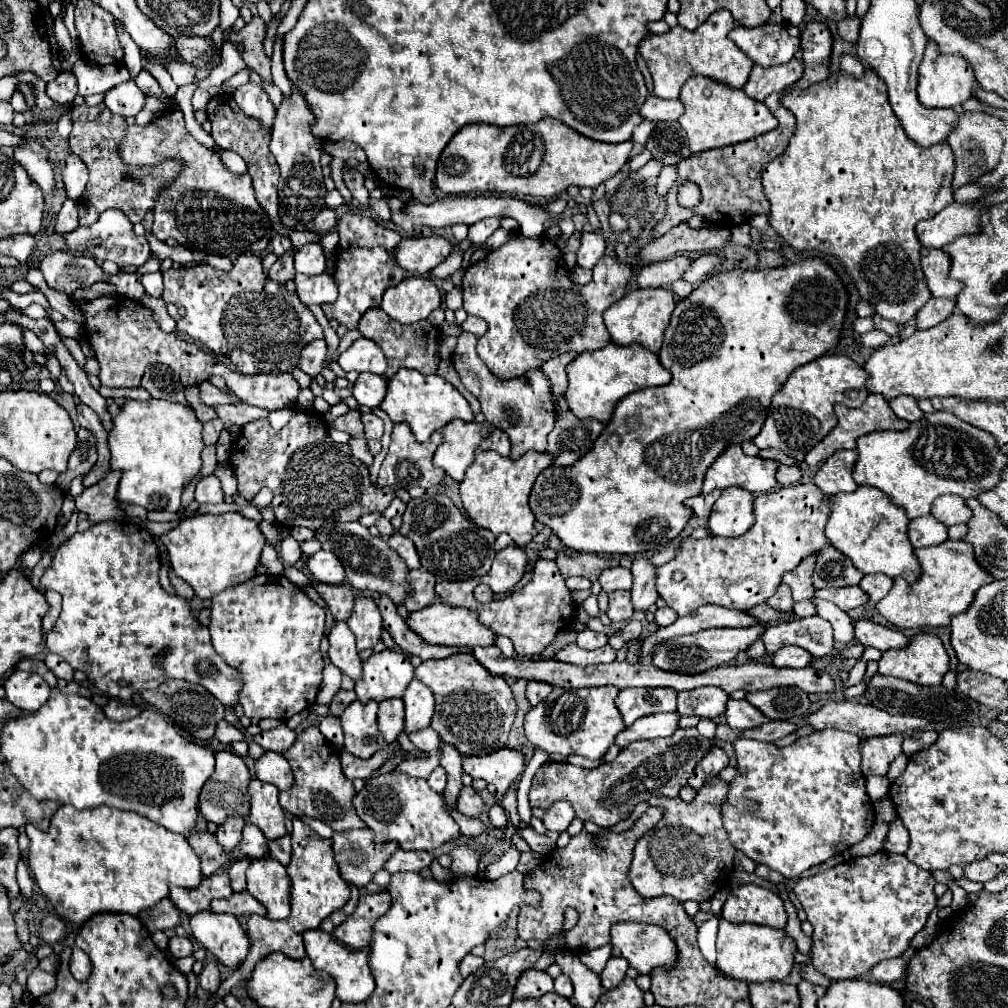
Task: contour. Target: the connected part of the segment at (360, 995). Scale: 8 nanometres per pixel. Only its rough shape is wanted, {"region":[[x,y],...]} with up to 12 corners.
{"region":[[320,928],[304,932],[314,968],[336,980],[342,1002],[374,992],[368,948],[348,948]]}

